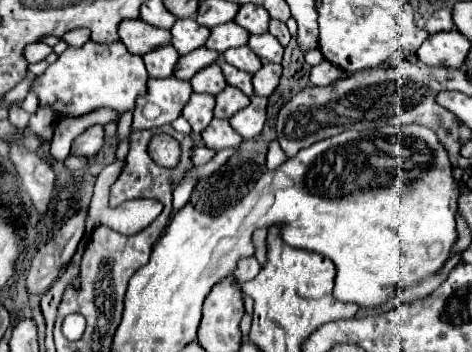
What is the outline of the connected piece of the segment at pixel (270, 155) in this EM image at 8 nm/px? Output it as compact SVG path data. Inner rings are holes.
M272 141L270 147L268 147L268 153L266 153L266 167L268 169L276 169L280 167L284 161L286 161L286 153L282 151L282 147L278 145L278 141Z

